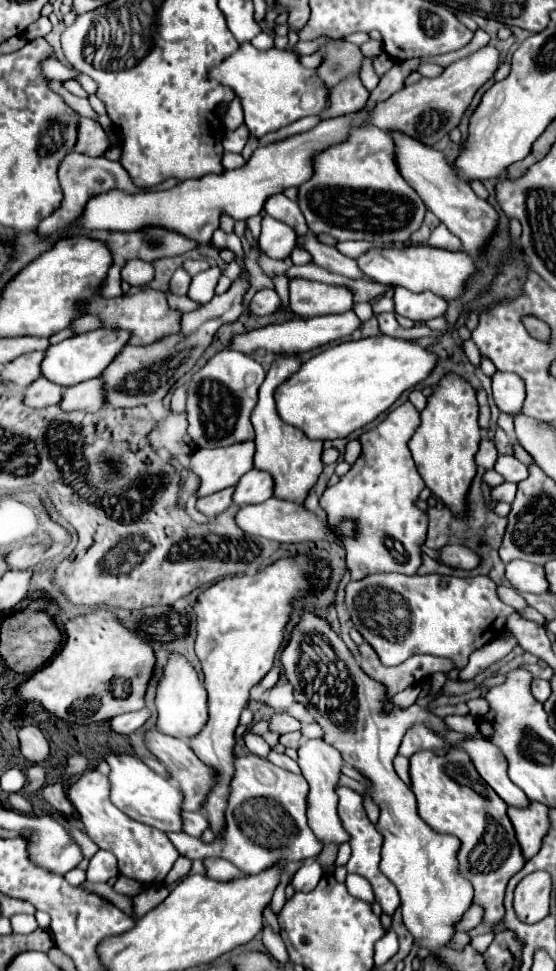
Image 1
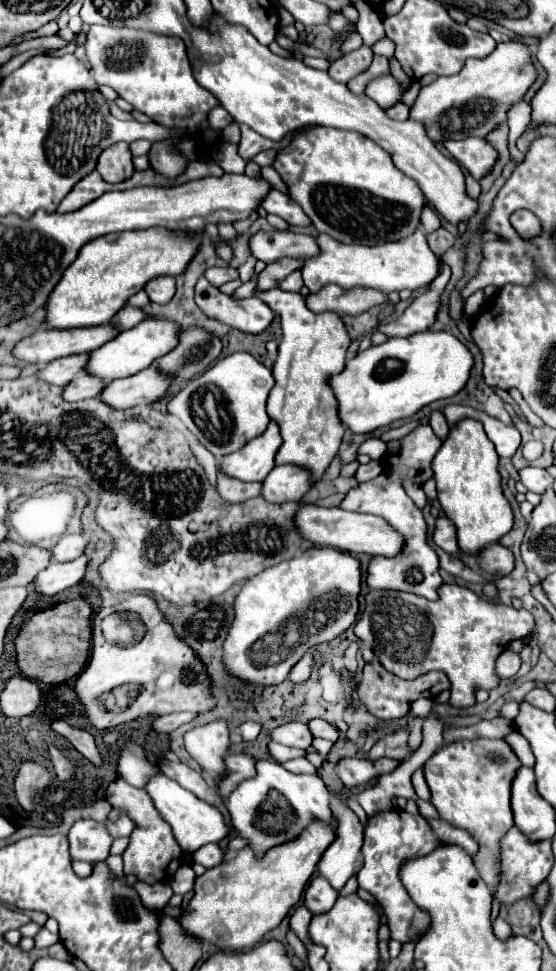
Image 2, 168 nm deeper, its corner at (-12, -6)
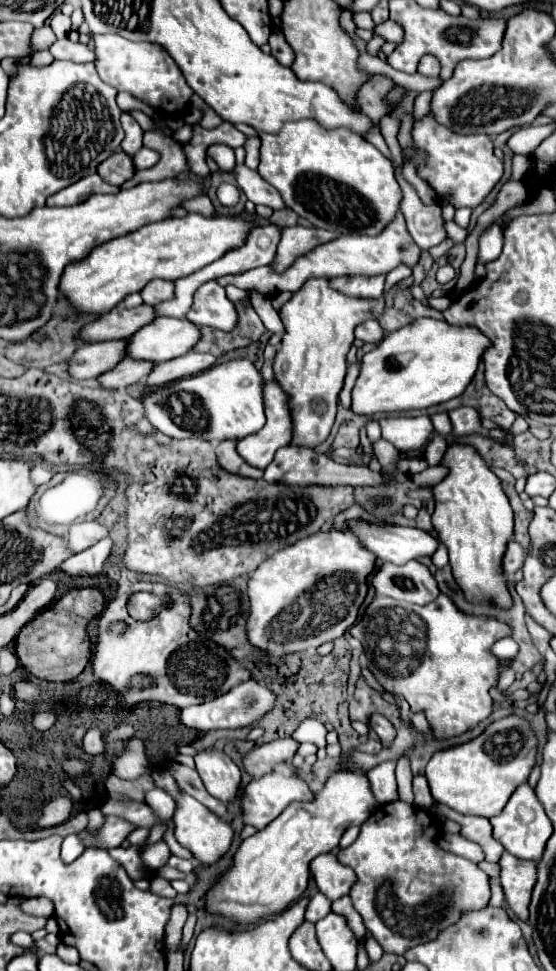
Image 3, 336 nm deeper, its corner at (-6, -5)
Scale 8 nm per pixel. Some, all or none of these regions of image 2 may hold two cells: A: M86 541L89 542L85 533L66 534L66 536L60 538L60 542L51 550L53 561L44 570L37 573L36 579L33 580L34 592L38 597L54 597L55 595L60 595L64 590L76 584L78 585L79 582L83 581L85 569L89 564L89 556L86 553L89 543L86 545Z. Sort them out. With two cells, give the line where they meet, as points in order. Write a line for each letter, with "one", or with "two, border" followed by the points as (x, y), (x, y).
A: two, border (86, 553), (65, 562), (53, 561)

